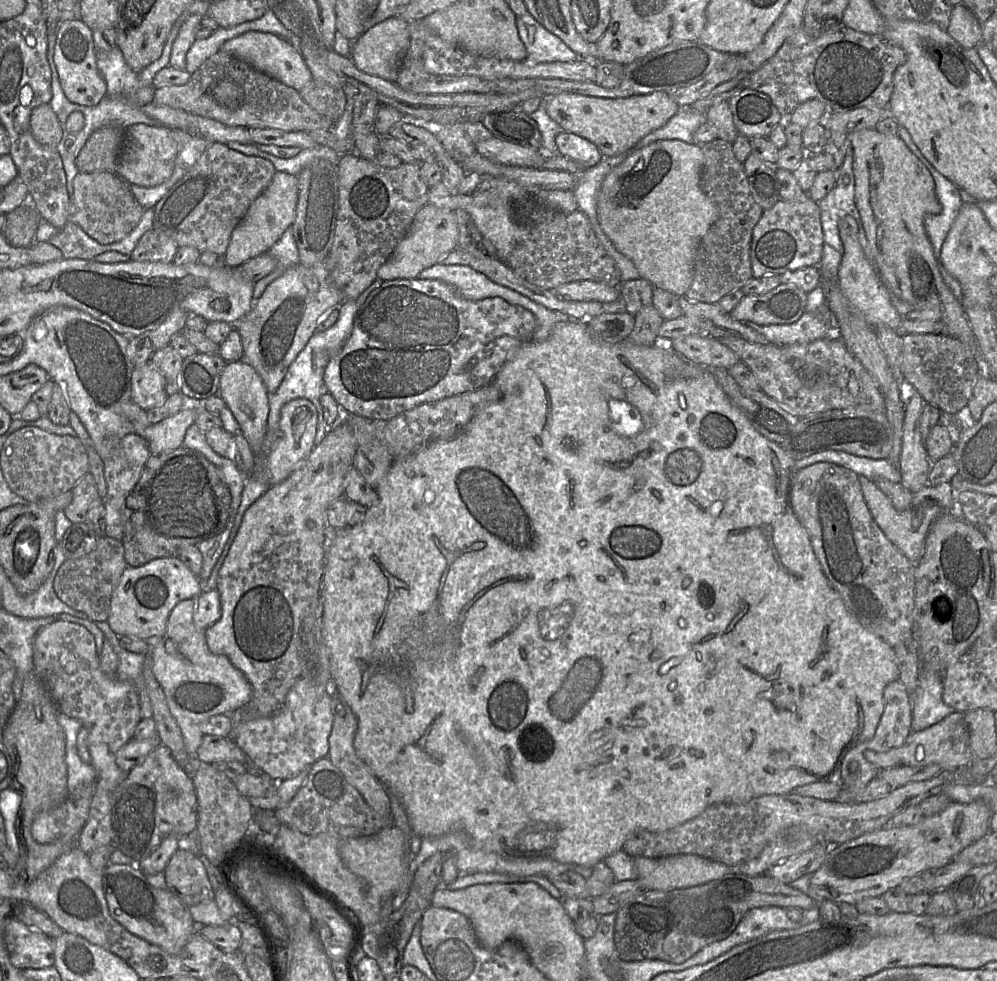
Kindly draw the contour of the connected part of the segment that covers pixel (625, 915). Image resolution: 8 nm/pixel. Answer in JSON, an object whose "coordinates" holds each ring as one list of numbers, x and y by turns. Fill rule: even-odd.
{"coordinates":[[731,872,706,884,674,890,641,891,616,912,614,945,618,957,625,961,657,959,674,964,683,963,705,946,723,940,737,927,751,909,763,906,808,910,818,903,807,894,766,874,748,876]]}

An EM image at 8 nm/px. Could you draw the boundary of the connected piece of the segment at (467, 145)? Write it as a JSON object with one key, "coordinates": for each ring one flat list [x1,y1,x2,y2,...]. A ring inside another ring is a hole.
{"coordinates":[[412,120,412,122,417,126,423,126,435,135,455,160,477,153,476,143,493,137,481,122,455,122,449,124,418,120]]}

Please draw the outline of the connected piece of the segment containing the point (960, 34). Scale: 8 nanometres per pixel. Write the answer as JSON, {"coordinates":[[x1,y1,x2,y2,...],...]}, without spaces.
{"coordinates":[[960,3,953,6,947,33,965,48,976,48,981,40,981,25,976,16]]}

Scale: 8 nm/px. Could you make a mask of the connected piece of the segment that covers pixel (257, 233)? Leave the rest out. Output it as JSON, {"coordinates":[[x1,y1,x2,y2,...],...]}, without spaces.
{"coordinates":[[276,171,268,187,251,203,245,216,232,232,225,266,237,267,268,250,295,220,298,201,297,176]]}

